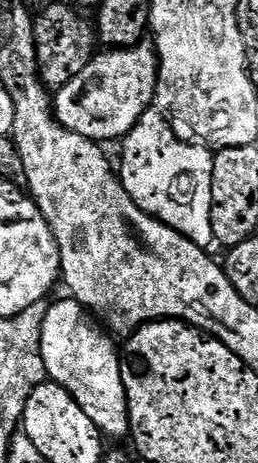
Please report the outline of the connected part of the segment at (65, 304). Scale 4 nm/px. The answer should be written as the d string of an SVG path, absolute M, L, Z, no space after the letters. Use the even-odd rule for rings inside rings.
M65 296L62 302L46 309L41 325L41 351L46 375L76 400L106 439L129 434L129 405L123 388L121 356L119 346L112 341L116 342L98 325L94 315L71 296Z

